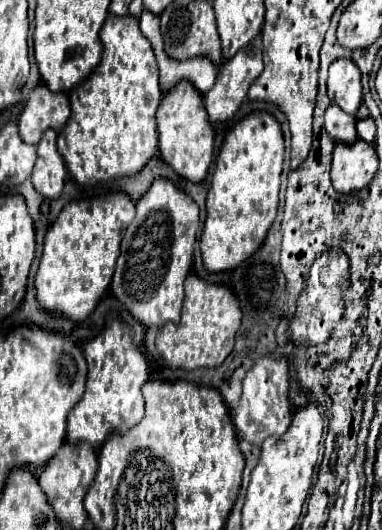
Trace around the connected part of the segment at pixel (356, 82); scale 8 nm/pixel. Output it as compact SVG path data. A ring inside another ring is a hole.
M339 58L329 66L327 90L331 102L347 114L355 114L361 104L361 70L351 58Z

